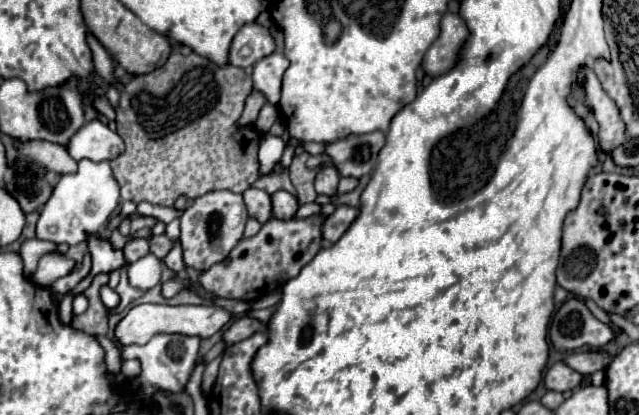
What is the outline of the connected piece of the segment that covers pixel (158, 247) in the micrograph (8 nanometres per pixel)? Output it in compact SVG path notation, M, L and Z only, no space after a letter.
M153 235L153 237L149 239L149 249L151 249L151 253L153 253L155 257L159 257L159 259L163 259L163 257L167 255L167 251L171 249L171 245L173 245L173 241L171 241L167 235Z

